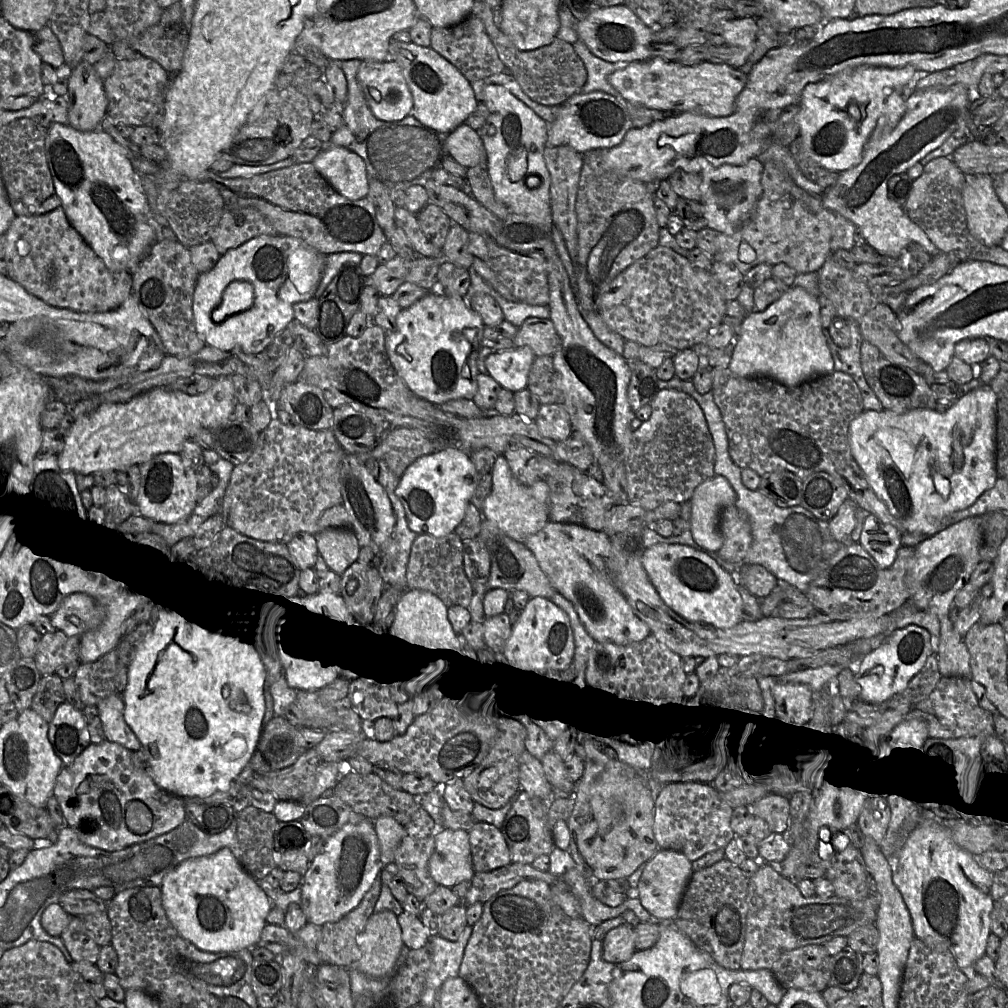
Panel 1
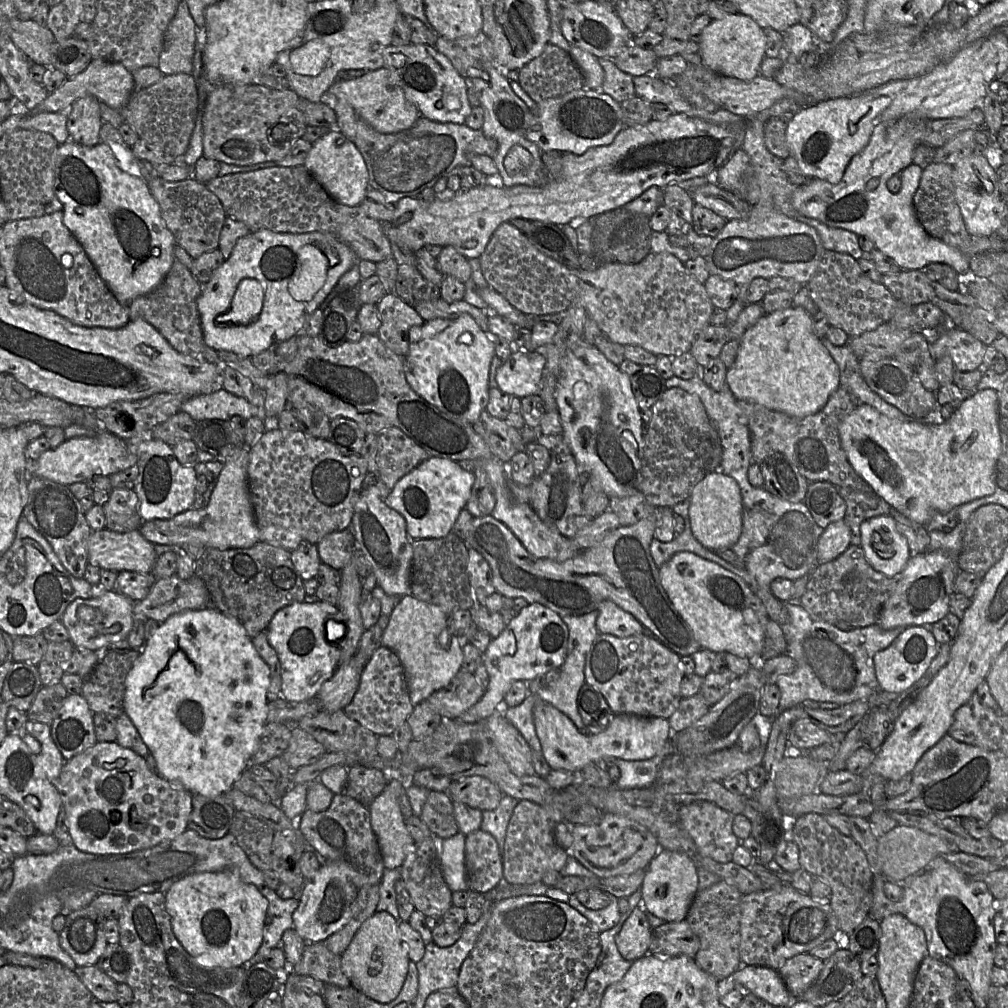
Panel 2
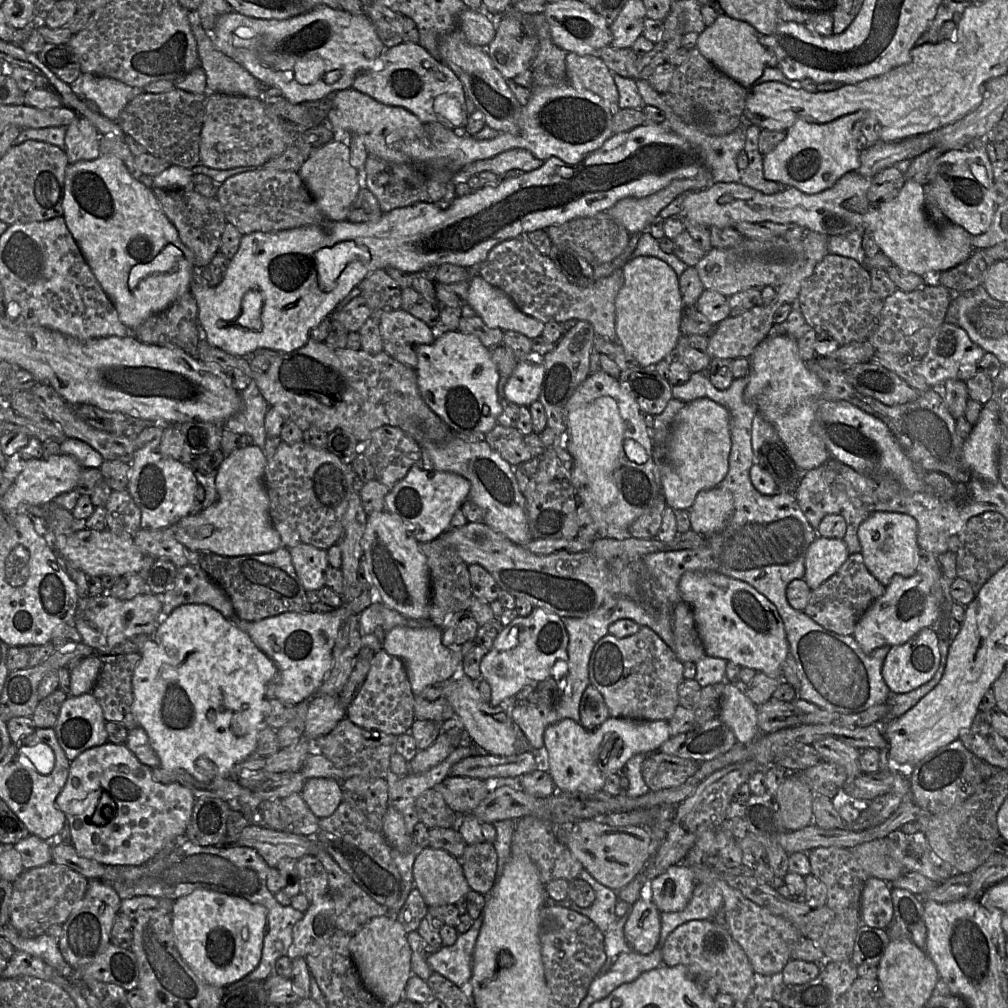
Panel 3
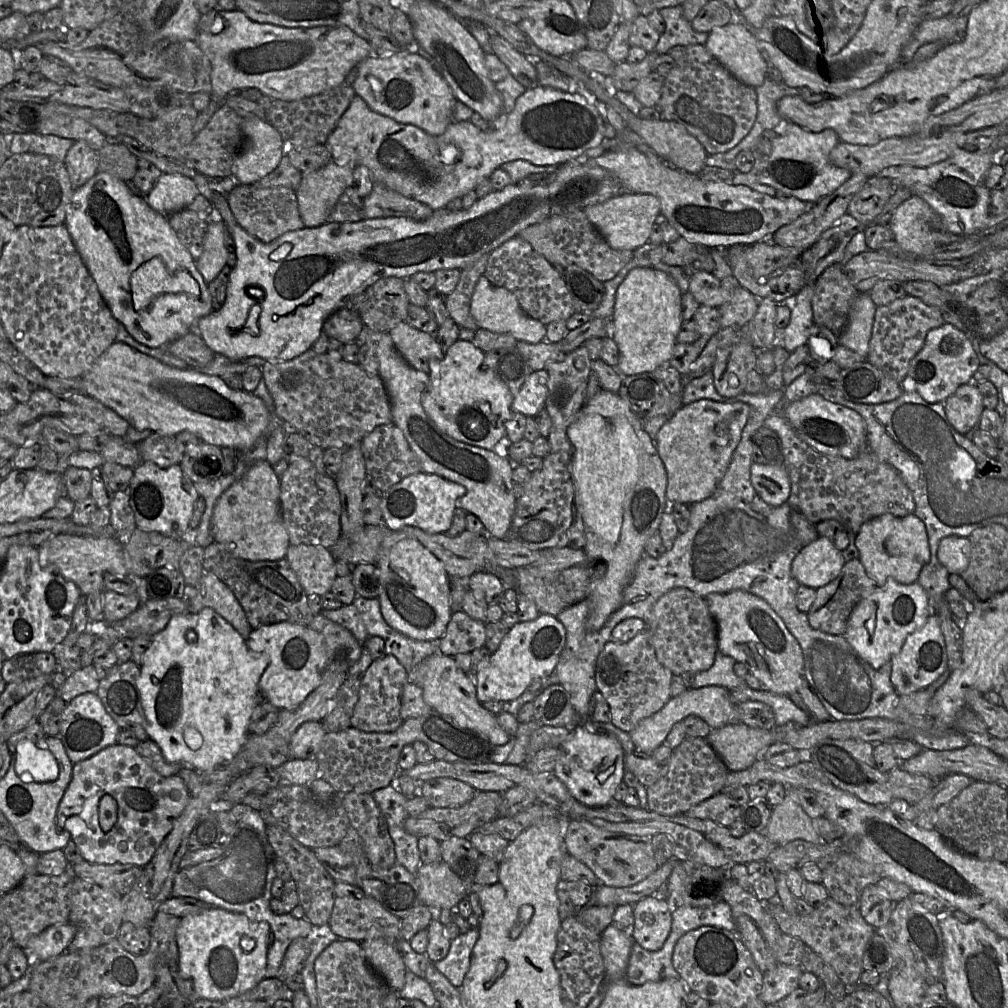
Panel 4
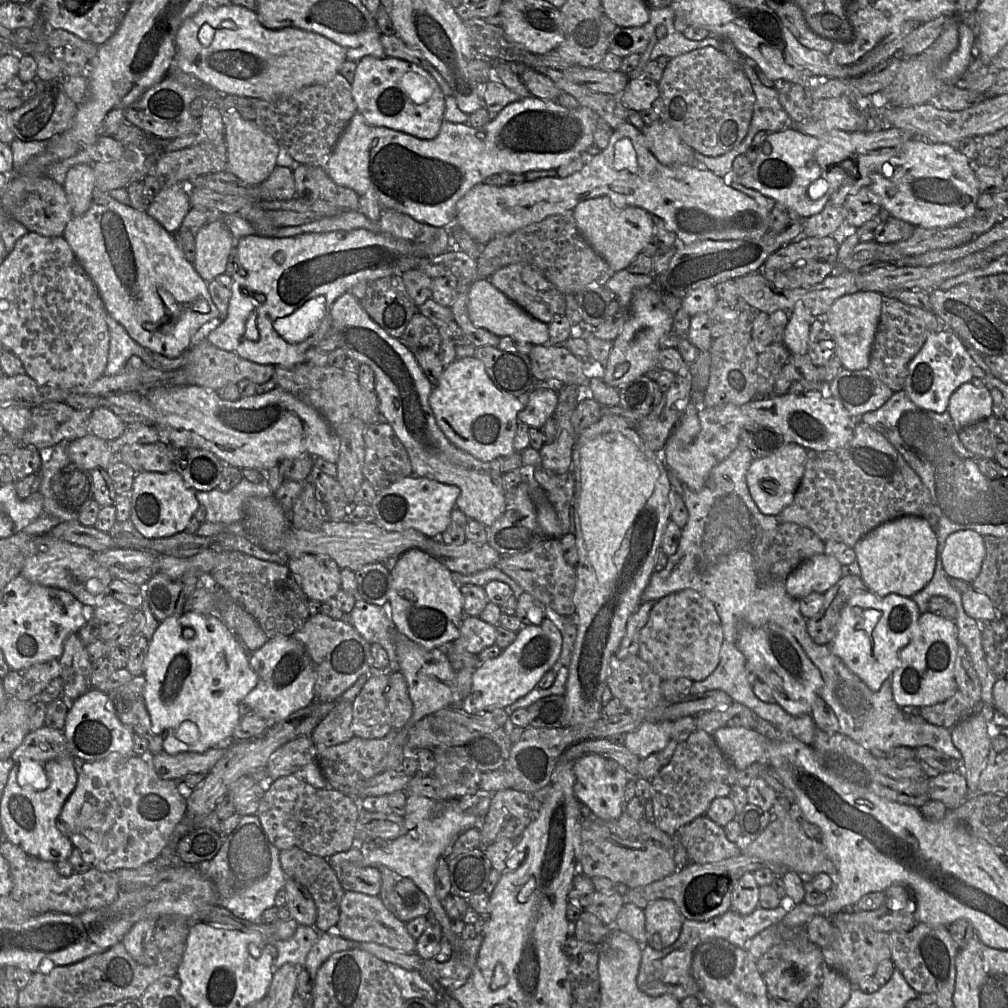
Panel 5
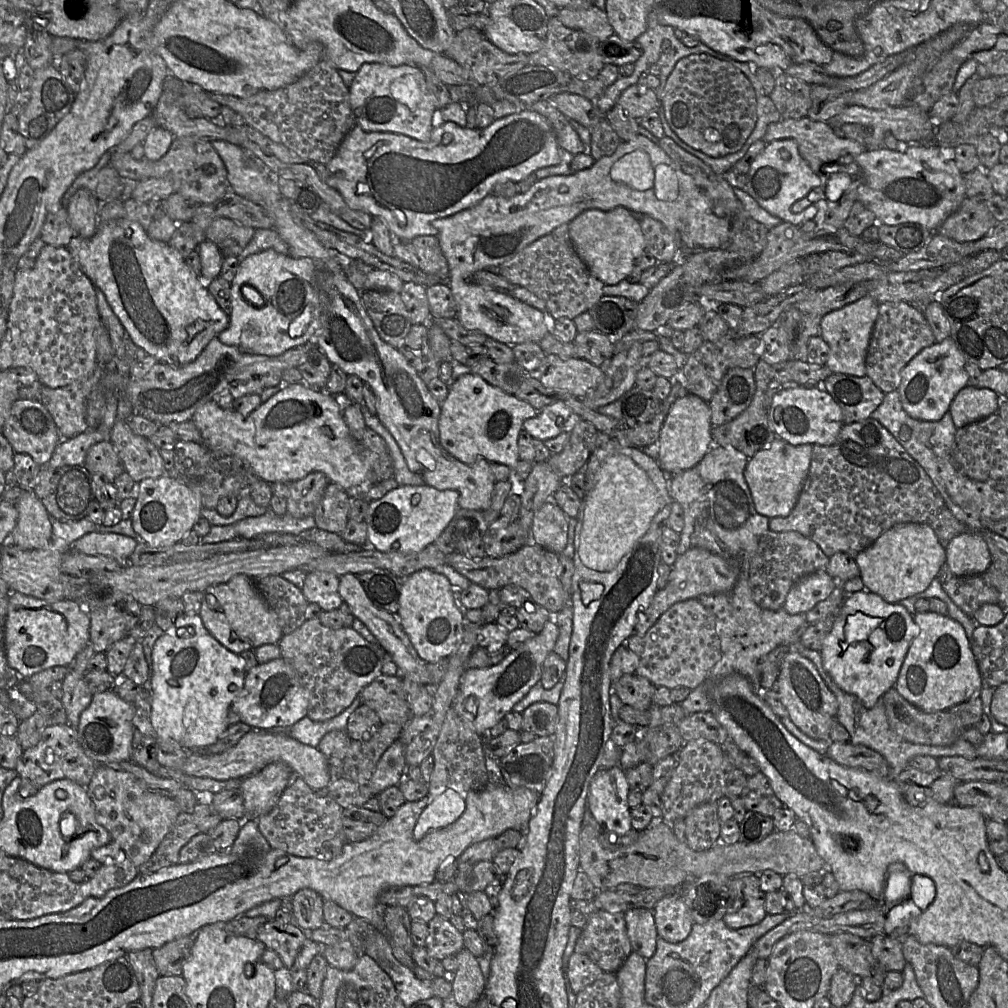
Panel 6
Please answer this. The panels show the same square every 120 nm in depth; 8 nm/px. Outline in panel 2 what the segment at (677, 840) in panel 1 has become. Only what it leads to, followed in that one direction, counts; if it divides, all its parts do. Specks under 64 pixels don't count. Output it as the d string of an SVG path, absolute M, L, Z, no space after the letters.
M710 801L681 804L679 819L702 856L720 863L732 861L740 839L732 829L733 814Z

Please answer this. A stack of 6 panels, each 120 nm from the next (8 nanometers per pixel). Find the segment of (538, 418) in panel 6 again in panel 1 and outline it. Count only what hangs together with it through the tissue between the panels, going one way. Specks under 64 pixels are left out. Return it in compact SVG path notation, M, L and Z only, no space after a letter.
M513 347L504 351L493 351L484 363L488 374L502 388L511 392L527 389L528 374L535 356L529 347Z

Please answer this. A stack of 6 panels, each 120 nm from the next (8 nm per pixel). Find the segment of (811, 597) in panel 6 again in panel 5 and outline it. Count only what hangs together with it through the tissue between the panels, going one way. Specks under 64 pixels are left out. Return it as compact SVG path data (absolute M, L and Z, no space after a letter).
M827 554L802 562L785 580L786 592L795 599L811 593L824 594L842 577L842 565Z

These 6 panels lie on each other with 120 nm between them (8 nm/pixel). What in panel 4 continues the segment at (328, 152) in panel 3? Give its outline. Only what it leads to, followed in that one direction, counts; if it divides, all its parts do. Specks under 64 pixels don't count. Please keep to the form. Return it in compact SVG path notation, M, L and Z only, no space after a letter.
M333 161L319 170L302 174L295 192L304 226L326 223L341 194L351 186L354 186L353 169Z

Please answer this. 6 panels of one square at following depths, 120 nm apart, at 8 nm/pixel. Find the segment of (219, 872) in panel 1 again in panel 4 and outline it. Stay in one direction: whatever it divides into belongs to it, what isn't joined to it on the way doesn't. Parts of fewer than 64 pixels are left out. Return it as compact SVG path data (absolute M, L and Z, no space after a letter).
M218 907L206 909L182 917L176 929L179 951L179 975L192 983L198 998L226 1001L257 986L264 978L271 930L267 922L250 920L243 914L233 913Z

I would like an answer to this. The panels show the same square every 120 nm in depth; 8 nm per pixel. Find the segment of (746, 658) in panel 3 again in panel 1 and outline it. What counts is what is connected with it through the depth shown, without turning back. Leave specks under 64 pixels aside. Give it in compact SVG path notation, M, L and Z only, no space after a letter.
M655 544L644 550L643 567L662 600L684 619L717 629L731 628L743 620L737 577L711 554L680 544Z

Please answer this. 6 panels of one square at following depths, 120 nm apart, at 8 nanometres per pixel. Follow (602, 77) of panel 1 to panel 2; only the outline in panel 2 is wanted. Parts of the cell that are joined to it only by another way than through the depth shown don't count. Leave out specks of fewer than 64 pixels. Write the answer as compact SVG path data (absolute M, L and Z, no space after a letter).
M600 59L600 65L604 71L601 92L611 96L619 104L636 96L634 77L621 71L612 59Z

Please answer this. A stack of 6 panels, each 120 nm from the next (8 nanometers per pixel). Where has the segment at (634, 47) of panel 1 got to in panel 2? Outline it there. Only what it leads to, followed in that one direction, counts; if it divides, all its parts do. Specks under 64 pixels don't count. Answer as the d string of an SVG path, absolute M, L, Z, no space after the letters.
M583 1L563 8L561 29L572 46L589 52L598 59L614 60L633 39L615 12L615 7L606 2Z

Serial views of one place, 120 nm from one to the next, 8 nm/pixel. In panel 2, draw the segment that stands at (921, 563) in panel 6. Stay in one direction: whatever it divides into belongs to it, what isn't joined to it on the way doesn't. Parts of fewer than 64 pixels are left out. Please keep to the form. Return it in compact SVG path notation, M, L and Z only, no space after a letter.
M889 514L879 515L862 522L861 548L869 564L890 578L897 578L912 556L906 537L897 530L896 521Z

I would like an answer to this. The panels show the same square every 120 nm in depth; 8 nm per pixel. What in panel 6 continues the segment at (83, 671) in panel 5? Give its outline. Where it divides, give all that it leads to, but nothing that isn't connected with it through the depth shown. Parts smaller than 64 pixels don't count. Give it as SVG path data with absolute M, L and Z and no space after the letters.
M69 668L63 683L63 698L67 724L77 729L80 716L90 705L93 694L85 682L84 676L75 673Z

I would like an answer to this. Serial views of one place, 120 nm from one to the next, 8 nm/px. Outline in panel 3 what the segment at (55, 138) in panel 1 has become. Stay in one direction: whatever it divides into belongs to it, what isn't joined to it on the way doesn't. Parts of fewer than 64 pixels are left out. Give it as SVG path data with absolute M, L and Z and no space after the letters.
M101 154L94 160L68 164L62 208L66 226L86 263L129 330L189 292L195 269L193 253L180 241L152 189L136 180L117 156Z

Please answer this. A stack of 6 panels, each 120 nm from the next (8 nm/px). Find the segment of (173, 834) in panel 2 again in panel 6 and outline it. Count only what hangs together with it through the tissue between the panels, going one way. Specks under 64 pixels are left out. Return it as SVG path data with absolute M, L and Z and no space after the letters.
M99 765L86 790L94 804L97 822L111 836L108 844L91 852L91 858L102 864L129 859L140 867L155 852L180 814L174 800L145 790L134 775L113 766Z

